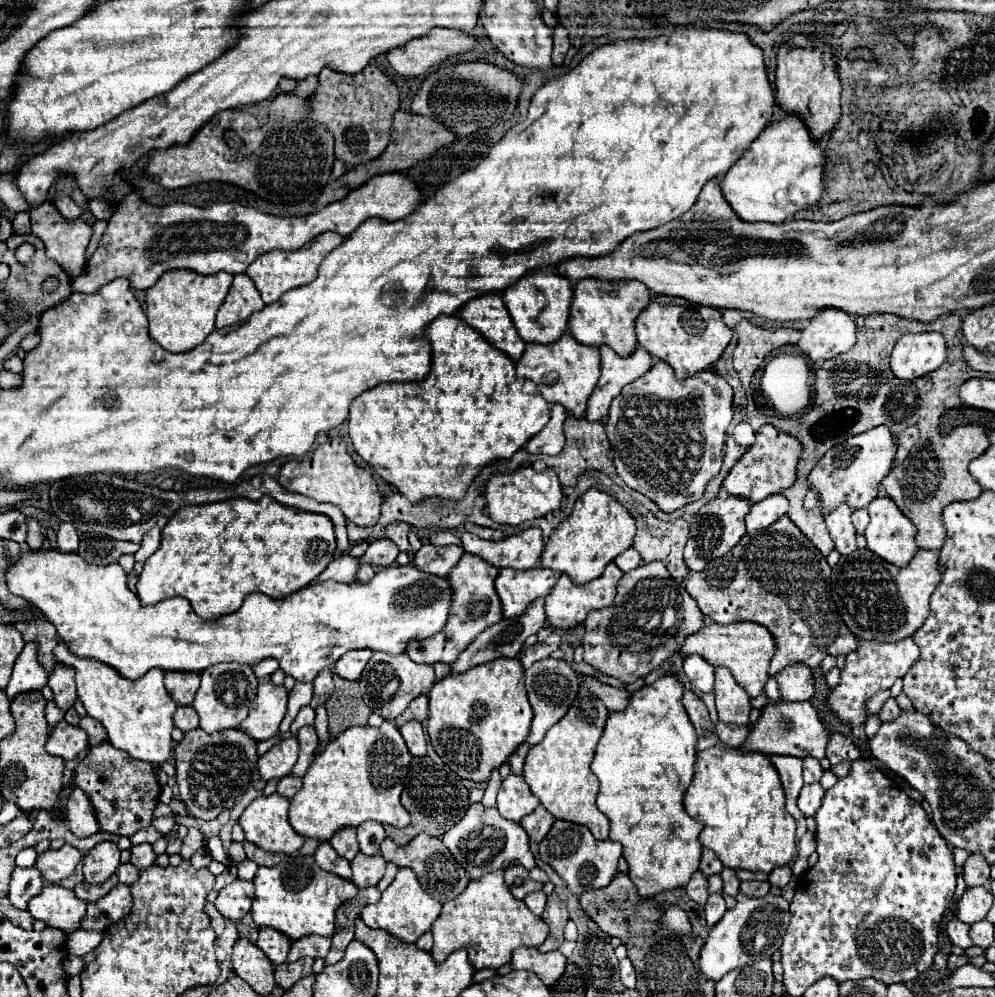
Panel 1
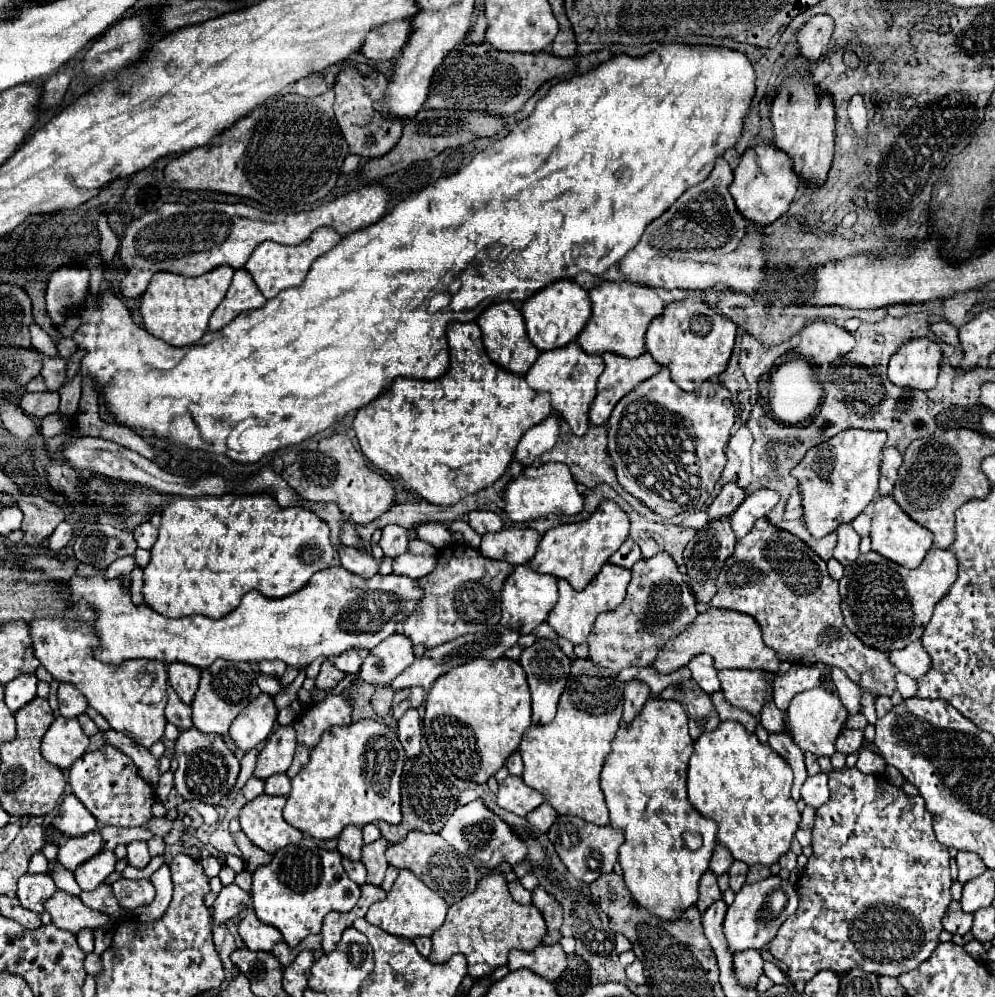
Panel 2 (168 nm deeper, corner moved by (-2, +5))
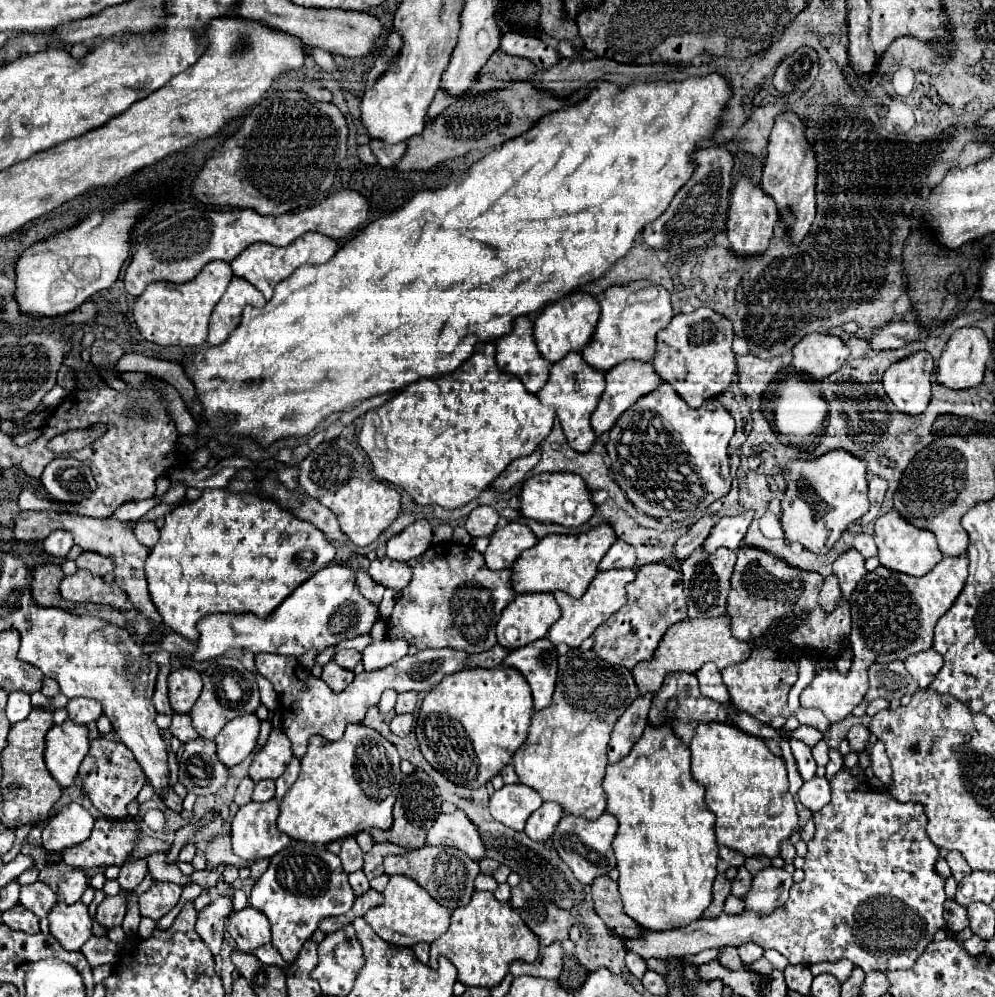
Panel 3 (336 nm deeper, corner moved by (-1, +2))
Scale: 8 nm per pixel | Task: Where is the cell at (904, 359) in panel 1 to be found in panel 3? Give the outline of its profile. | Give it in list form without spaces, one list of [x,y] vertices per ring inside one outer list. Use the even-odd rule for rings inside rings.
[[[917,352],[897,360],[883,374],[885,394],[903,414],[921,414],[931,400],[931,374],[935,370],[929,352]]]

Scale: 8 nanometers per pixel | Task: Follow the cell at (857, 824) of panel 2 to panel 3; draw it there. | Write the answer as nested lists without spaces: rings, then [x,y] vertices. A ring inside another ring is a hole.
[[[845,766],[831,778],[831,792],[833,800],[813,814],[817,832],[807,844],[809,852],[803,866],[805,880],[791,888],[791,896],[785,906],[761,918],[753,912],[735,916],[721,914],[719,918],[695,920],[689,926],[675,930],[645,930],[641,940],[623,940],[623,944],[641,958],[669,958],[699,954],[707,948],[737,948],[745,942],[759,942],[765,950],[773,948],[781,952],[789,964],[811,966],[847,958],[865,972],[909,968],[913,960],[921,956],[925,946],[933,942],[935,932],[945,926],[945,878],[935,870],[939,848],[933,846],[925,834],[925,808],[917,802],[897,802],[887,790],[875,790],[865,782],[859,782]]]

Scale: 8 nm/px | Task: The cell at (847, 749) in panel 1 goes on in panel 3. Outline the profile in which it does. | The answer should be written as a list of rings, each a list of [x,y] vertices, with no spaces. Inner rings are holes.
[[[861,724],[853,726],[849,730],[849,734],[847,734],[847,740],[849,740],[853,752],[861,752],[863,748],[869,746],[869,730],[865,726],[861,726]]]

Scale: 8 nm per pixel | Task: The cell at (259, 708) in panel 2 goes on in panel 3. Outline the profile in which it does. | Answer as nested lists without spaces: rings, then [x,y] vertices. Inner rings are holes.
[[[257,714],[237,716],[225,724],[225,728],[215,738],[217,756],[225,766],[241,764],[257,746],[261,720]]]

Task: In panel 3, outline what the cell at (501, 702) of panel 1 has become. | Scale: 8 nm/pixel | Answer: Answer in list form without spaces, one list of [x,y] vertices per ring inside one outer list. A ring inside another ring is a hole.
[[[505,664],[497,668],[465,668],[445,676],[425,696],[415,724],[415,732],[423,756],[435,770],[439,770],[447,780],[459,786],[481,788],[493,776],[497,776],[505,764],[511,762],[515,750],[525,742],[531,714],[533,714],[531,690],[523,674]]]

